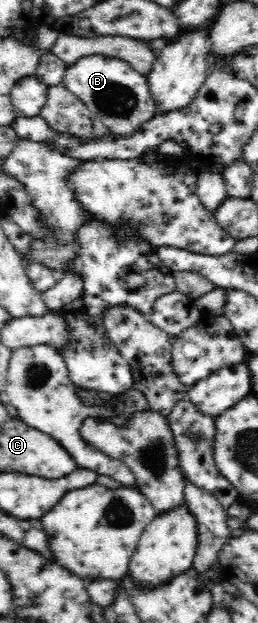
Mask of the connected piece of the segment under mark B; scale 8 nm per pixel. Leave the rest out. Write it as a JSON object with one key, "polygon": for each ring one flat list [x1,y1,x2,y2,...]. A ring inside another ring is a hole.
{"polygon":[[90,55,78,59,73,65,67,67,61,86,76,95,94,116,98,116,100,120,106,123,109,133,114,134,114,136,133,136,136,132,139,132,142,124,146,124,157,116,147,77,136,72,128,61,116,57]]}

